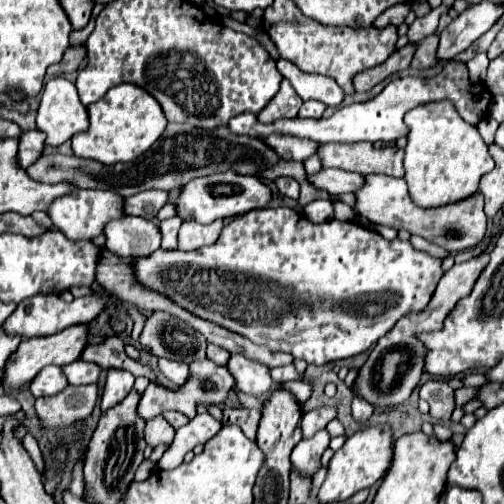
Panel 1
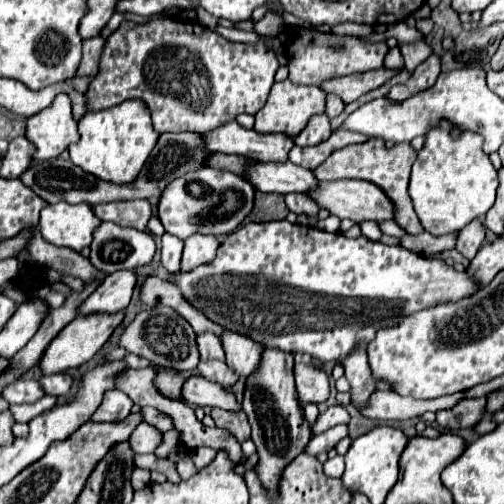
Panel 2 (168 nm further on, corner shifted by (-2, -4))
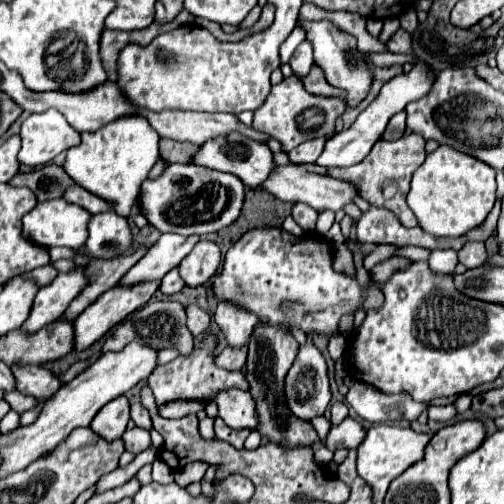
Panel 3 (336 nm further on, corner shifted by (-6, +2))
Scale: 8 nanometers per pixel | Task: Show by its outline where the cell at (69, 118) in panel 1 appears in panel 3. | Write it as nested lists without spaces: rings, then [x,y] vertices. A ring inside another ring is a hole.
[[[58,110],[32,114],[20,128],[22,150],[18,162],[22,166],[44,166],[60,152],[80,144],[80,134],[66,122]]]

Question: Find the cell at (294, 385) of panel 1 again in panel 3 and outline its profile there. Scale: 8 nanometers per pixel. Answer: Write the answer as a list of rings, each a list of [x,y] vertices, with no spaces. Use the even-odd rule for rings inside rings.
[[[319,416],[313,418],[311,420],[311,424],[317,431],[320,441],[323,442],[331,428],[331,423],[329,422],[329,420],[327,420],[325,416]]]

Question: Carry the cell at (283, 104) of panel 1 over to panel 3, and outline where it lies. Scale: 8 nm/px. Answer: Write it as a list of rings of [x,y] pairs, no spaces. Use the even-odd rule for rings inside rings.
[[[292,74],[290,78],[284,78],[280,84],[272,86],[272,92],[264,100],[264,104],[254,110],[252,128],[276,138],[282,144],[282,152],[290,152],[290,148],[296,148],[306,140],[332,138],[336,134],[336,120],[344,114],[344,110],[346,104],[340,98],[324,98],[308,94],[302,88],[300,78]]]

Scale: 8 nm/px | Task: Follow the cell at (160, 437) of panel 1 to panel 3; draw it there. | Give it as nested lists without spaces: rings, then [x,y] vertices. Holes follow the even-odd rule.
[[[132,428],[132,430],[126,430],[124,436],[124,448],[132,454],[138,454],[142,450],[146,450],[152,442],[150,442],[150,432],[144,430],[144,428]]]

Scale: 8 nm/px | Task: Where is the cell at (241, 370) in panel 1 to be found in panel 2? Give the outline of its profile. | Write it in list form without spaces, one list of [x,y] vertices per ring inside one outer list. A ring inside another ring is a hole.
[[[226,330],[222,336],[222,344],[226,352],[226,364],[240,378],[248,378],[250,374],[254,374],[254,370],[258,370],[258,362],[262,362],[262,350],[264,350],[258,342]]]

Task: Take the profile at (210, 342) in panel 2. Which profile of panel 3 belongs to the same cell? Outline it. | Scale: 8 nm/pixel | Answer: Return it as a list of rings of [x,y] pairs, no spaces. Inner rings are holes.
[[[188,304],[184,308],[186,308],[186,318],[188,318],[186,326],[190,328],[192,336],[198,338],[200,334],[204,334],[210,328],[210,316],[198,304]]]

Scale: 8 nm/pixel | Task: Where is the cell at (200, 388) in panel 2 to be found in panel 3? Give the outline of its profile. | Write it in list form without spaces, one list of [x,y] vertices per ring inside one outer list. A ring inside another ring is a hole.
[[[232,388],[228,392],[218,392],[216,400],[218,416],[230,428],[258,428],[258,412],[254,412],[254,400],[250,400],[250,392]]]

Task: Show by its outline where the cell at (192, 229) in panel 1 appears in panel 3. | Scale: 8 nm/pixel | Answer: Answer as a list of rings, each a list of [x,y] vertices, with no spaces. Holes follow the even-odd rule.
[[[198,242],[194,250],[180,262],[178,270],[186,286],[198,288],[214,278],[222,268],[222,254],[214,242]]]

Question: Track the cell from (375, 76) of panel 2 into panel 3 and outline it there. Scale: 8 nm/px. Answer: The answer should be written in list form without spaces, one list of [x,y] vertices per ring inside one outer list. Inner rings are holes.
[[[312,66],[310,72],[308,72],[306,76],[302,76],[300,80],[302,80],[304,88],[306,88],[310,94],[316,94],[316,96],[340,96],[338,88],[332,88],[332,86],[326,82],[322,70],[316,68],[316,66]]]

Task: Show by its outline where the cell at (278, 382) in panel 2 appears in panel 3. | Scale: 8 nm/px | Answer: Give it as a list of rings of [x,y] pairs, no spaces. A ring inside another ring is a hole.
[[[258,322],[250,342],[248,342],[248,362],[246,362],[246,378],[250,382],[250,394],[256,400],[256,410],[260,416],[260,426],[258,432],[274,442],[282,444],[282,448],[296,448],[296,446],[310,446],[312,442],[318,440],[316,430],[312,424],[298,420],[292,416],[292,412],[286,406],[284,398],[284,378],[296,358],[298,352],[298,342],[286,328],[274,328],[272,324],[262,324]]]

